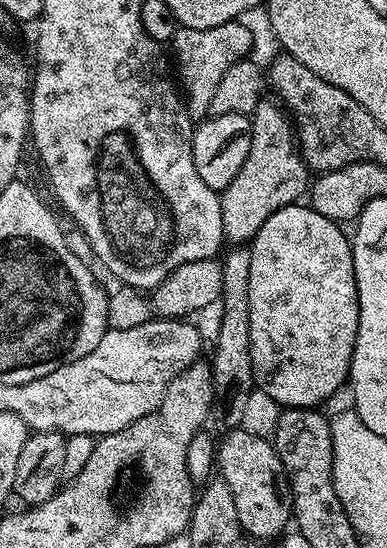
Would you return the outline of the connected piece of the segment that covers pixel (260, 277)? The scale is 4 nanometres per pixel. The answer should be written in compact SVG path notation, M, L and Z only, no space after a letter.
M296 202L293 204L286 204L283 209L277 210L266 222L257 230L255 237L250 241L249 247L251 247L251 261L247 264L247 305L245 305L245 311L247 314L247 326L248 326L248 338L251 340L251 364L252 364L252 381L254 387L271 398L275 399L276 402L283 408L315 408L319 406L322 400L327 400L339 387L348 383L351 374L351 359L353 358L353 350L355 349L355 343L357 342L357 326L359 325L359 299L357 298L357 286L355 285L355 270L353 268L353 254L351 253L351 242L348 233L343 233L344 230L338 223L325 215L318 212L317 209L312 206L308 206L303 202Z

